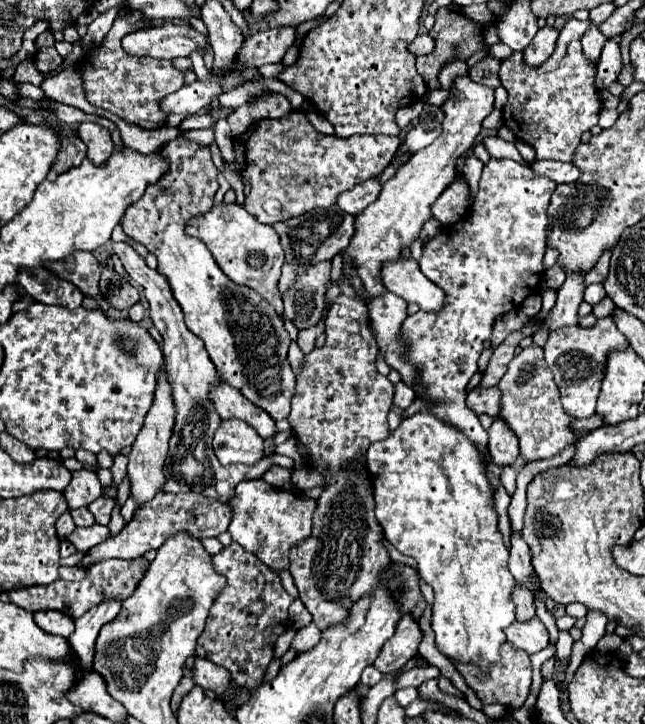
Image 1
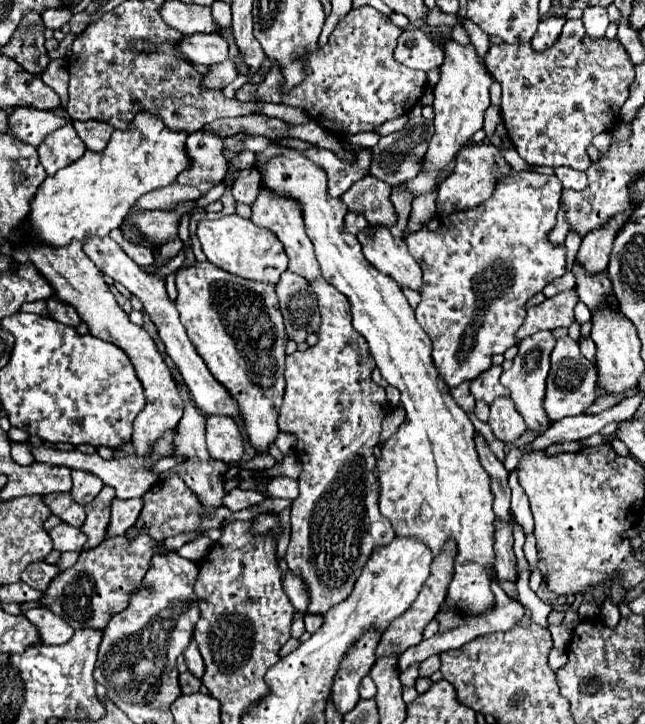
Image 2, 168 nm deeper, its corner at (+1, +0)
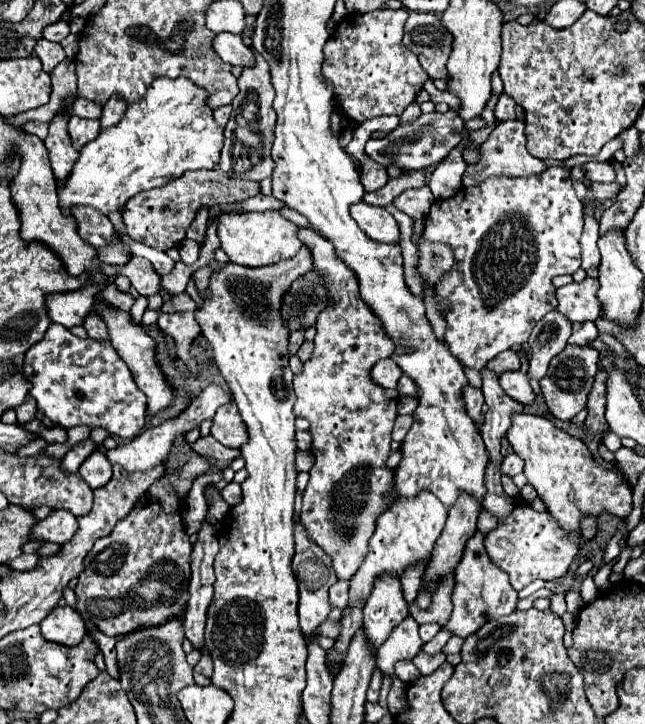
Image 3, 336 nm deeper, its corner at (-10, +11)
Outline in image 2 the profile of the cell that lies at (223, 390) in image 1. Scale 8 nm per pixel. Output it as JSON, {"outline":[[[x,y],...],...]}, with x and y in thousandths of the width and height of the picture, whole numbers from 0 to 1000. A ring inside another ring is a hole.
{"outline":[[[144,327],[144,330],[132,330],[129,336],[129,347],[132,352],[150,366],[150,372],[163,380],[169,380],[172,385],[178,385],[181,391],[188,391],[191,396],[197,396],[225,424],[228,435],[234,438],[234,443],[243,452],[243,460],[250,465],[250,471],[256,474],[256,485],[259,490],[268,496],[268,501],[274,504],[281,521],[287,523],[293,540],[299,543],[299,551],[305,554],[305,559],[321,570],[321,573],[352,573],[352,576],[367,576],[371,573],[371,562],[361,554],[361,548],[355,546],[355,540],[349,540],[349,535],[343,529],[336,529],[336,523],[327,518],[327,512],[321,510],[321,504],[315,501],[315,496],[305,490],[299,474],[293,471],[287,452],[278,443],[274,435],[274,424],[268,416],[262,416],[259,402],[256,402],[256,383],[247,380],[228,380],[206,358],[200,358],[194,352],[194,347],[172,330],[172,327]]]}

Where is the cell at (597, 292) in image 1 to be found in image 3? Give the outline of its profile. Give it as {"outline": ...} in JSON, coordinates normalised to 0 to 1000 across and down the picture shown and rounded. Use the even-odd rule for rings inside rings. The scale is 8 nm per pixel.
{"outline":[[[905,445],[902,453],[884,464],[884,472],[887,472],[887,475],[912,475],[912,472],[921,470],[924,464],[927,464],[924,445]]]}

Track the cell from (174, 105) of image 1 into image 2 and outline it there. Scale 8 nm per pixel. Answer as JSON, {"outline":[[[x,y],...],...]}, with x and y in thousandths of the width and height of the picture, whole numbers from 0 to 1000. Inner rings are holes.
{"outline":[[[349,84],[349,87],[340,87],[340,90],[330,90],[324,101],[318,101],[318,112],[315,117],[318,120],[327,120],[327,123],[346,123],[349,117],[355,117],[367,104],[367,95],[358,84]]]}

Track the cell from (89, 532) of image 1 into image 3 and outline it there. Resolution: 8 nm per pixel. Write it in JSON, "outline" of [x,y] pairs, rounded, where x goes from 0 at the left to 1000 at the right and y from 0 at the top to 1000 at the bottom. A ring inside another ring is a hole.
{"outline":[[[81,704],[71,718],[56,724],[56,746],[102,751],[121,732],[121,718],[105,704]]]}

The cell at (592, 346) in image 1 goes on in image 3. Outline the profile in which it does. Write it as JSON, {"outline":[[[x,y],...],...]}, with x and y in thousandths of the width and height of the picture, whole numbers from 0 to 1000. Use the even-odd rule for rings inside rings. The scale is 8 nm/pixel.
{"outline":[[[881,475],[865,492],[856,494],[850,517],[837,528],[837,533],[843,541],[843,552],[862,577],[887,580],[909,561],[909,550],[927,511],[924,500],[927,500],[927,486],[918,478],[896,478],[896,475]]]}

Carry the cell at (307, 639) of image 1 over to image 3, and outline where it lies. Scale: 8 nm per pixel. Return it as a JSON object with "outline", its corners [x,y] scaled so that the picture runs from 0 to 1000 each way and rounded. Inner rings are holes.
{"outline":[[[524,801],[515,812],[512,812],[512,837],[515,840],[536,840],[540,834],[540,804]]]}

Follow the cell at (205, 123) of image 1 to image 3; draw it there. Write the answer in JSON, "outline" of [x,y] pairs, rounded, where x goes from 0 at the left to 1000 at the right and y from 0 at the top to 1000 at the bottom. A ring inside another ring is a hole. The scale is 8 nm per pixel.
{"outline":[[[586,11],[567,19],[543,19],[521,33],[502,66],[499,102],[518,116],[518,149],[546,169],[567,169],[583,160],[614,157],[642,141],[657,113],[667,108],[645,77],[623,61],[629,14]]]}

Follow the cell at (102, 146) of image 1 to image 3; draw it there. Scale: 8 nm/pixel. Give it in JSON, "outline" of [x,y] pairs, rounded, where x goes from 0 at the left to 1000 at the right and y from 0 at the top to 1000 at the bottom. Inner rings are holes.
{"outline":[[[186,135],[167,138],[167,141],[161,144],[161,149],[158,149],[155,174],[158,174],[158,177],[174,177],[174,174],[180,174],[180,171],[189,166],[192,155],[195,155],[195,146],[192,146],[192,141],[189,141]]]}

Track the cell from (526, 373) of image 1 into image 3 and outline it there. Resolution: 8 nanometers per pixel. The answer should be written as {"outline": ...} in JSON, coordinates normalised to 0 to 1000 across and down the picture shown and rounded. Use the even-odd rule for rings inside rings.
{"outline":[[[850,431],[828,450],[819,470],[825,483],[825,494],[819,503],[822,525],[837,528],[847,519],[853,497],[878,481],[884,464],[887,464],[887,448],[874,436],[868,436],[868,431]]]}

